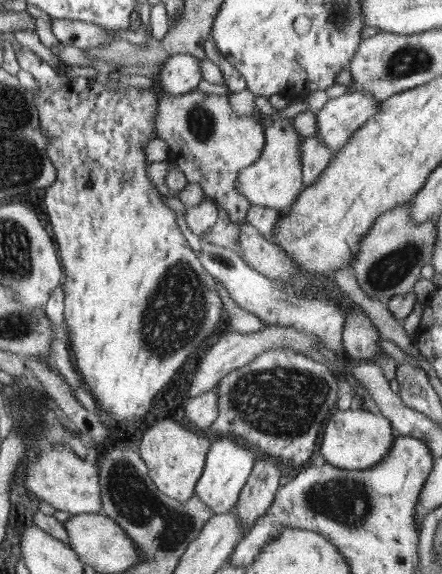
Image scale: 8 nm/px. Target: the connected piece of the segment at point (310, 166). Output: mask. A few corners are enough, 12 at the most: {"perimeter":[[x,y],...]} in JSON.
{"perimeter":[[316,136],[300,142],[304,188],[322,176],[335,152]]}

